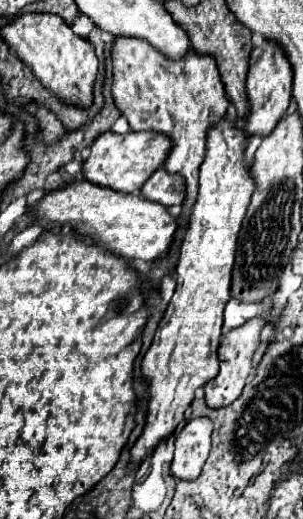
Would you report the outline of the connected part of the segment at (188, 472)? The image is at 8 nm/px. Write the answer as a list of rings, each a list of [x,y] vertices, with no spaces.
[[[191,418],[175,438],[175,456],[171,474],[181,480],[195,480],[207,460],[211,448],[211,420]]]

